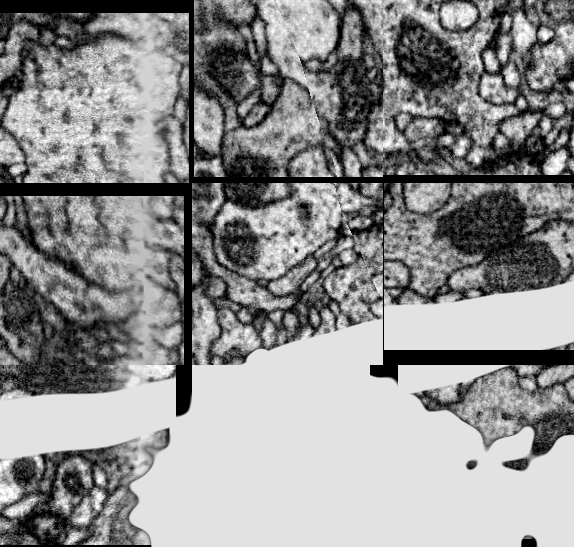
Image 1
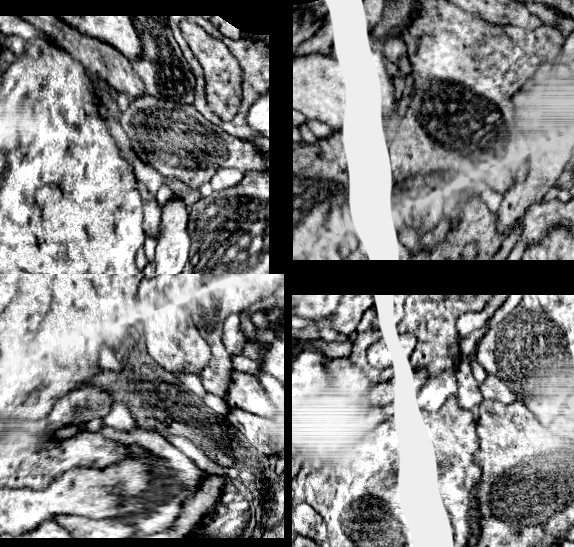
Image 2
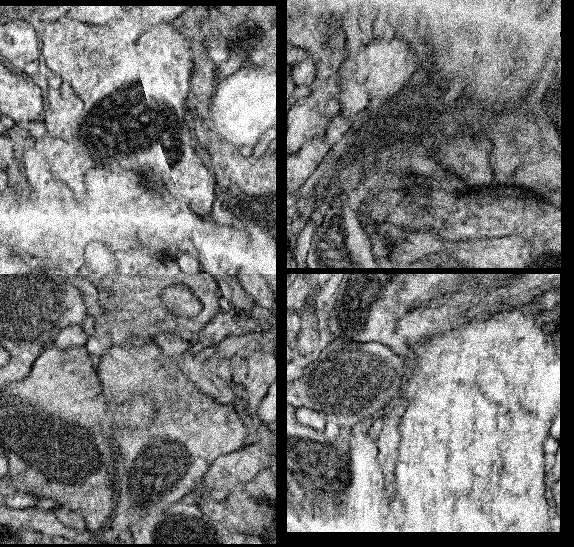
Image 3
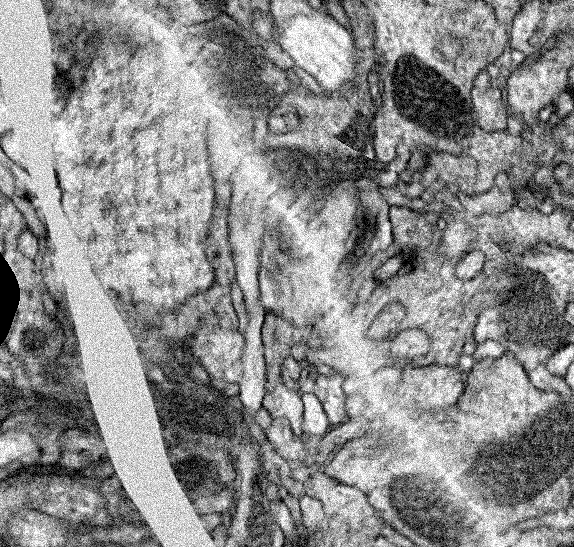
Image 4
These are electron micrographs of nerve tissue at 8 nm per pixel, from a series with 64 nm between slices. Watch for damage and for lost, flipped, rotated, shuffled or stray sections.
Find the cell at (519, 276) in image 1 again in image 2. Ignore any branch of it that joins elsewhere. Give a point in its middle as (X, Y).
(548, 346)

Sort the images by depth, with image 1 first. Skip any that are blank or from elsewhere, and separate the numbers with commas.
1, 4, 3, 2

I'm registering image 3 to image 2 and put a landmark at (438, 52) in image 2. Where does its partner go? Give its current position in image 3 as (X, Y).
(158, 84)

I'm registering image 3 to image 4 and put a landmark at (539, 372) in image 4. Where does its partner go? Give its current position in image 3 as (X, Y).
(20, 363)

